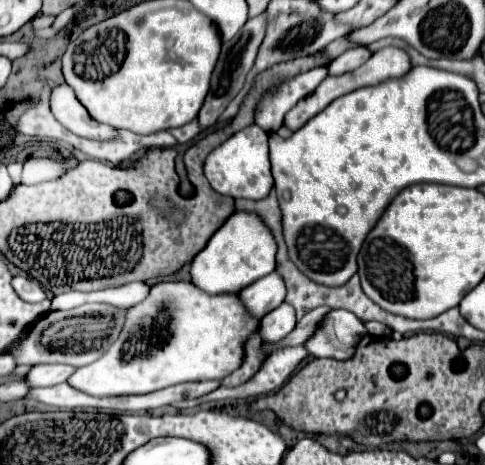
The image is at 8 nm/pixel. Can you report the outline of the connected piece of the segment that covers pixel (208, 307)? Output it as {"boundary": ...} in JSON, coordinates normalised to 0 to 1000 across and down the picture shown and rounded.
{"boundary":[[[326,606],[305,641],[260,667],[256,710],[198,778],[161,791],[144,830],[186,852],[305,847],[375,822],[458,817],[495,791],[503,740],[536,688],[499,654],[491,632],[433,637],[396,606]]]}

